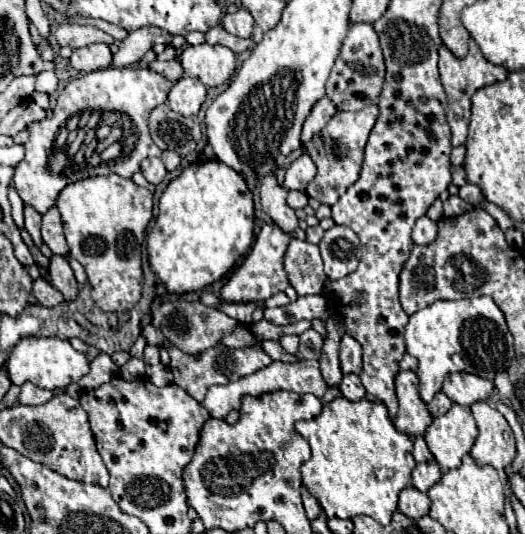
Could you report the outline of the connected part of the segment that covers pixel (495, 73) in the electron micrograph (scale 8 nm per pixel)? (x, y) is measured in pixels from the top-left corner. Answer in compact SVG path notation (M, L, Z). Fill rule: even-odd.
M471 38L469 40L469 54L465 58L455 58L455 54L447 46L439 48L439 76L441 76L441 84L443 84L443 88L447 92L447 100L449 100L447 122L451 126L451 134L453 134L451 144L461 146L467 140L467 112L469 112L469 106L471 106L471 96L475 94L475 90L483 88L485 84L505 80L507 78L507 68L487 62L485 56L481 54L477 42Z

